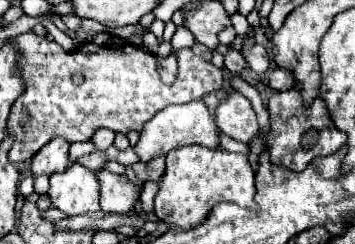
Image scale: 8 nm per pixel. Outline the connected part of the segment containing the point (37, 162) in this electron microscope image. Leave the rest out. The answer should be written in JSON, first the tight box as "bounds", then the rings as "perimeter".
{"bounds":[31,138,69,176],"perimeter":[[[55,138],[45,144],[31,162],[31,170],[35,176],[45,174],[51,176],[55,172],[63,172],[69,166],[69,142],[63,138]]]}

